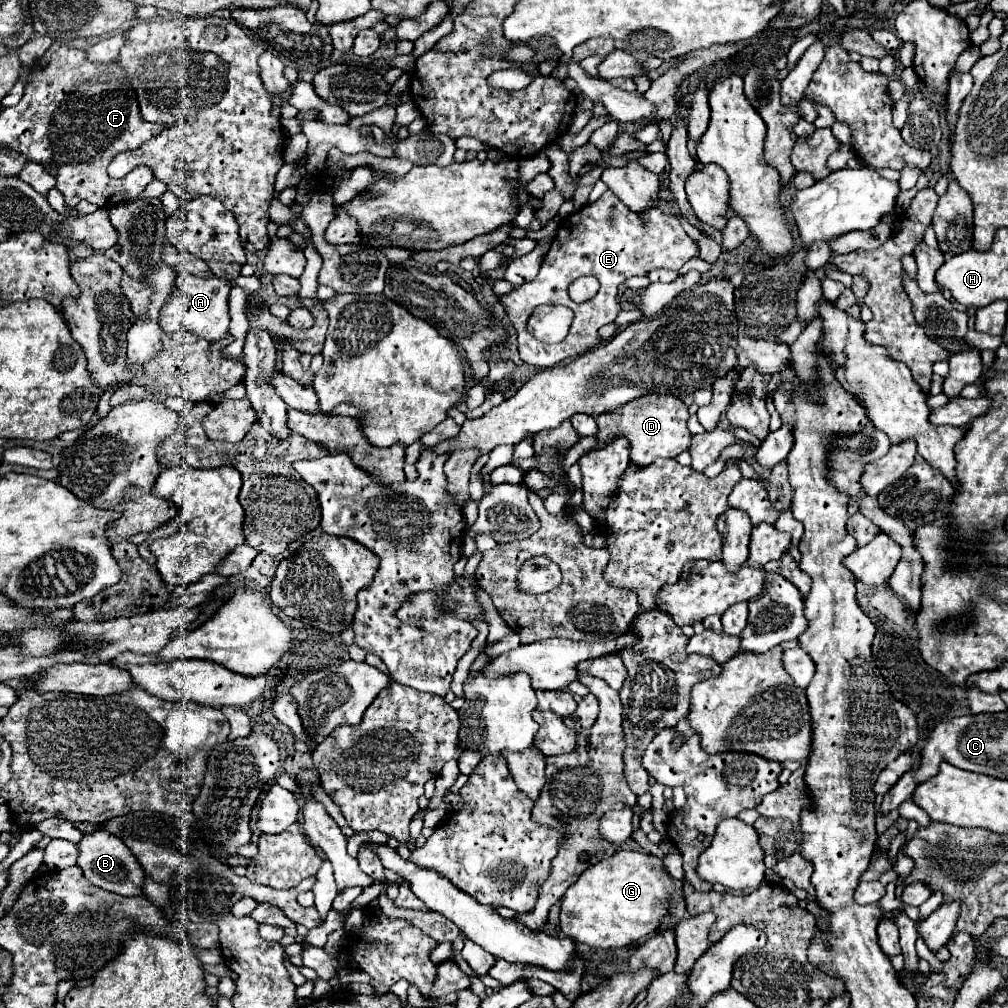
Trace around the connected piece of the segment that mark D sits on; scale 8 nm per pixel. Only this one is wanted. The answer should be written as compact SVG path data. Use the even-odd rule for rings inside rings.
M644 395L636 401L624 403L620 409L612 413L602 413L596 417L598 433L596 433L596 449L612 443L616 437L626 437L630 441L630 461L636 467L648 467L658 457L678 457L690 445L690 431L686 427L688 407L676 399L674 395Z

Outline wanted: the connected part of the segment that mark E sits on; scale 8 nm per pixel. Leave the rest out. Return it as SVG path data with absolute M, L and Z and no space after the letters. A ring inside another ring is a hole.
M610 189L602 193L602 197L582 207L580 211L574 211L566 219L562 219L558 227L558 235L552 241L552 247L548 255L542 261L540 273L530 283L524 283L516 289L512 289L508 295L500 297L500 305L508 313L508 319L512 321L514 329L518 331L518 351L520 359L528 365L534 365L538 369L554 367L556 363L582 355L588 349L600 345L598 329L602 325L614 323L616 315L620 313L618 303L618 285L622 285L630 277L644 277L652 269L662 267L670 271L678 271L690 257L698 253L694 241L684 233L680 221L676 217L664 215L660 209L650 209L644 213L648 219L646 223L640 221L640 215L632 213ZM594 275L600 281L600 291L596 297L592 297L586 303L576 305L568 297L568 285L576 281L578 277ZM538 305L566 305L574 311L574 321L570 327L570 333L562 343L556 345L542 345L536 337L532 337L526 331L528 315Z

